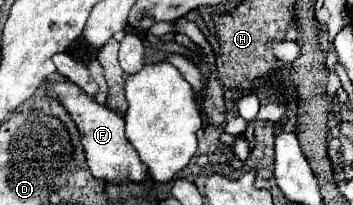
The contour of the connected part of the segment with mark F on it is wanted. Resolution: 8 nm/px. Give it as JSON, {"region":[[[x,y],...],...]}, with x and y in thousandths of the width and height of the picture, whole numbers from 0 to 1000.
{"region":[[[130,400],[130,468],[142,488],[159,488],[176,507],[204,585],[221,615],[227,644],[227,702],[244,751],[249,820],[266,868],[295,868],[300,888],[346,888],[346,878],[374,878],[374,888],[402,888],[402,868],[419,868],[414,810],[397,790],[397,761],[385,751],[380,712],[363,693],[351,654],[351,566],[312,537],[295,507],[278,507],[261,468],[238,459],[215,410],[204,400]]]}

